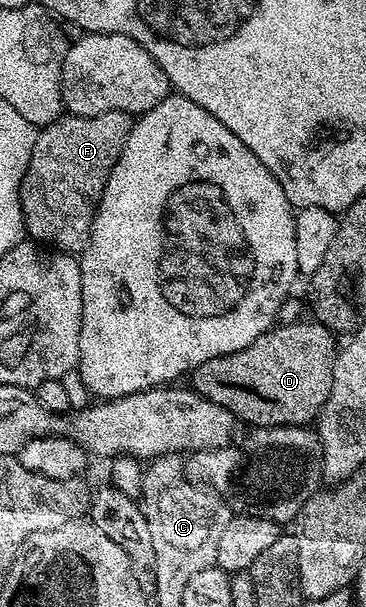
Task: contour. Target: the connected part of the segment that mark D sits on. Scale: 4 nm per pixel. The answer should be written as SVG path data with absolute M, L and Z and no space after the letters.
M314 320L276 325L253 344L201 364L189 375L190 389L213 404L221 404L251 428L302 426L319 417L333 388L336 335Z

